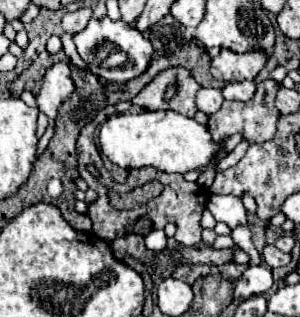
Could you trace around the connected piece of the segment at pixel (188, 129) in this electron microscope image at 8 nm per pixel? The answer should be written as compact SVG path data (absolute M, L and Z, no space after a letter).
M145 111L145 113L123 113L123 115L111 115L99 133L99 143L103 155L123 169L141 169L141 167L155 167L165 173L185 173L191 169L199 169L201 165L207 165L211 155L221 147L221 141L215 143L211 139L211 133L205 125L199 125L195 119L185 117L175 111Z

